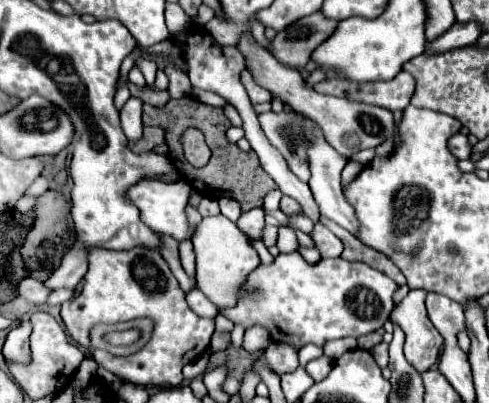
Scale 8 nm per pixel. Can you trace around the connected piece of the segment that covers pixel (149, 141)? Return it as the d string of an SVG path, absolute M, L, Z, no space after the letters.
M145 128L143 140L131 142L129 146L131 146L131 150L133 150L135 154L143 154L143 152L153 150L155 146L161 146L161 144L165 144L165 132L163 132L163 128Z

